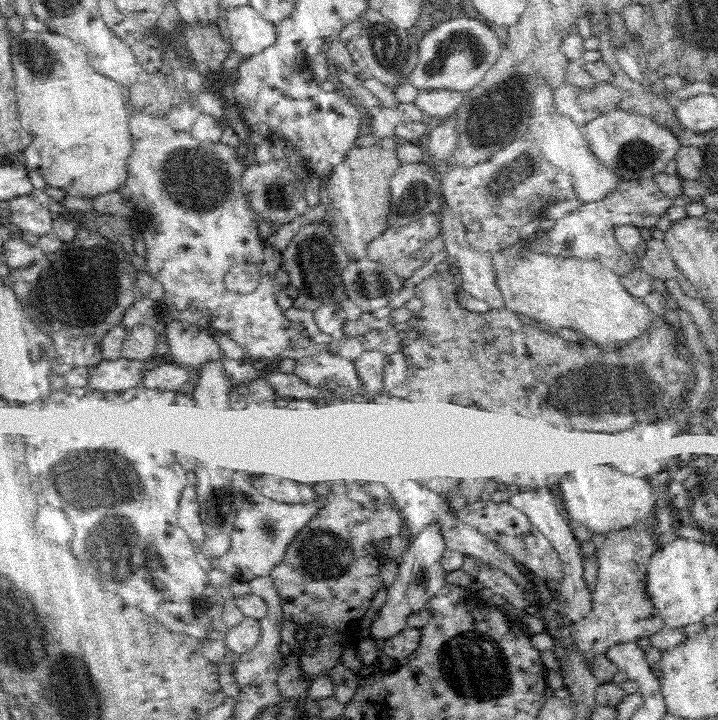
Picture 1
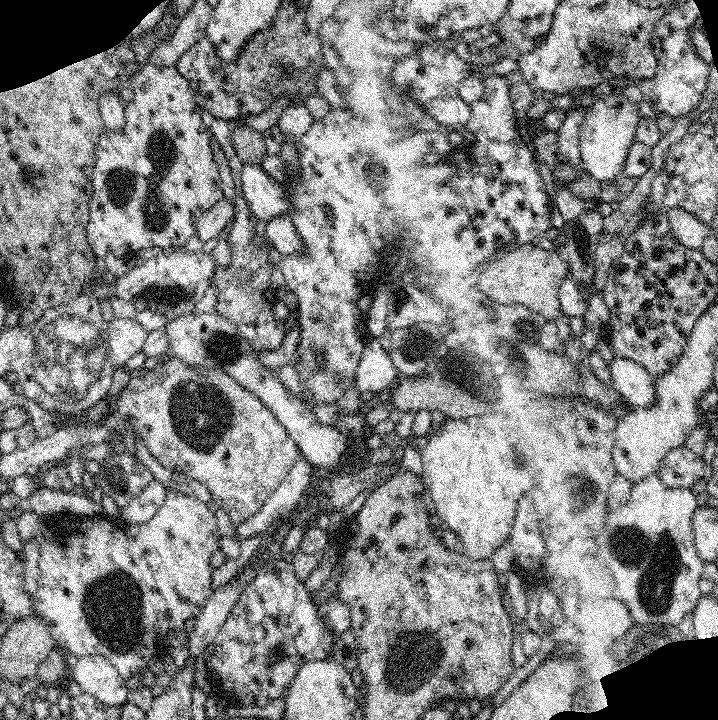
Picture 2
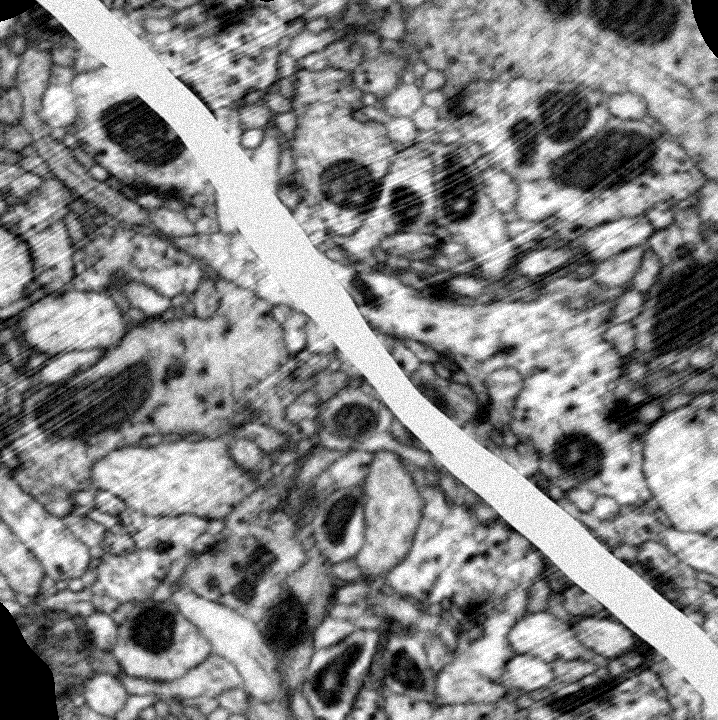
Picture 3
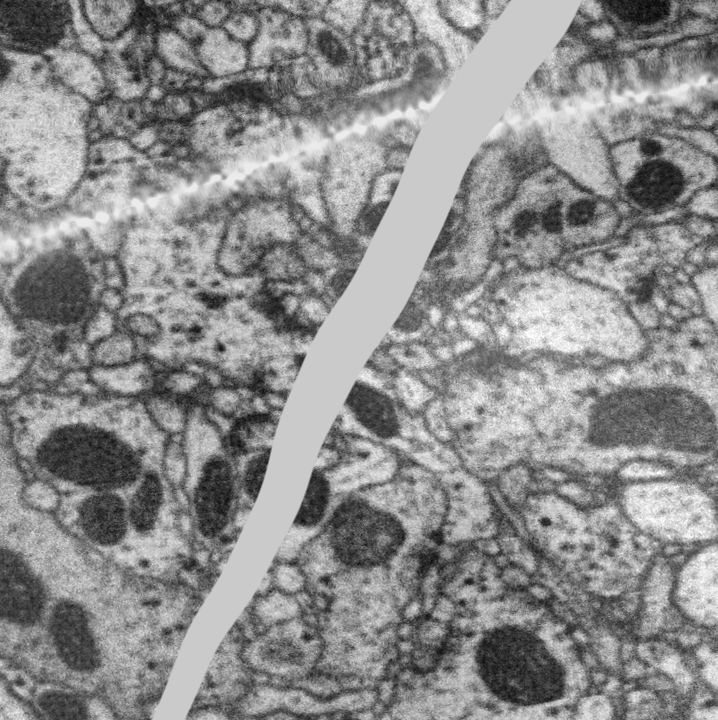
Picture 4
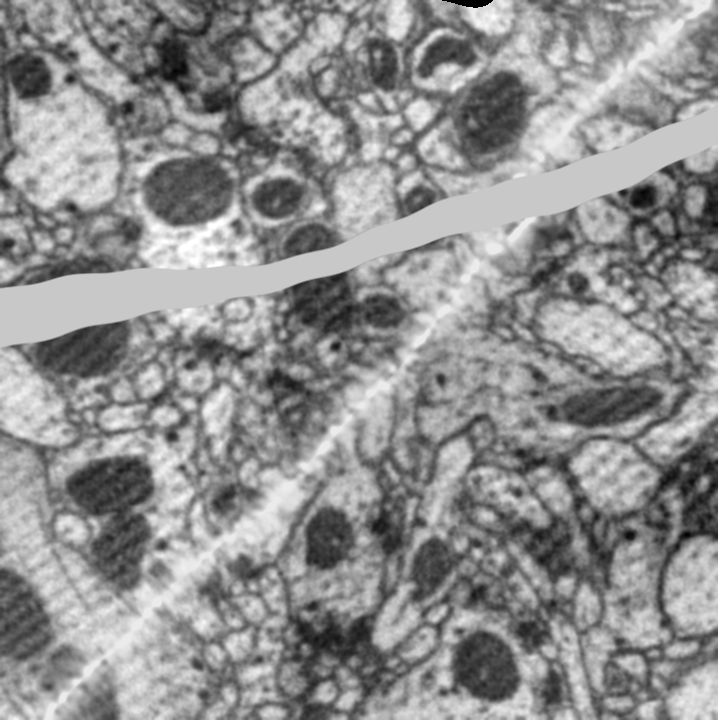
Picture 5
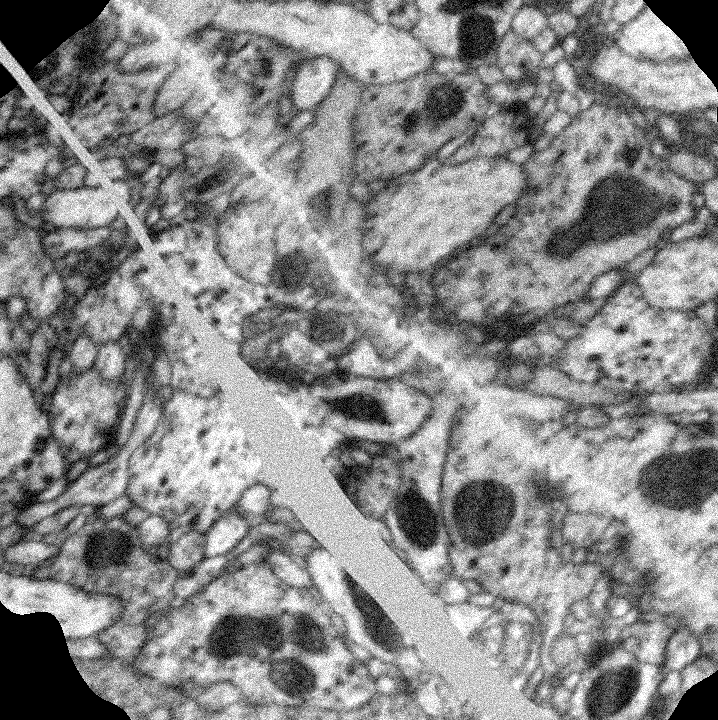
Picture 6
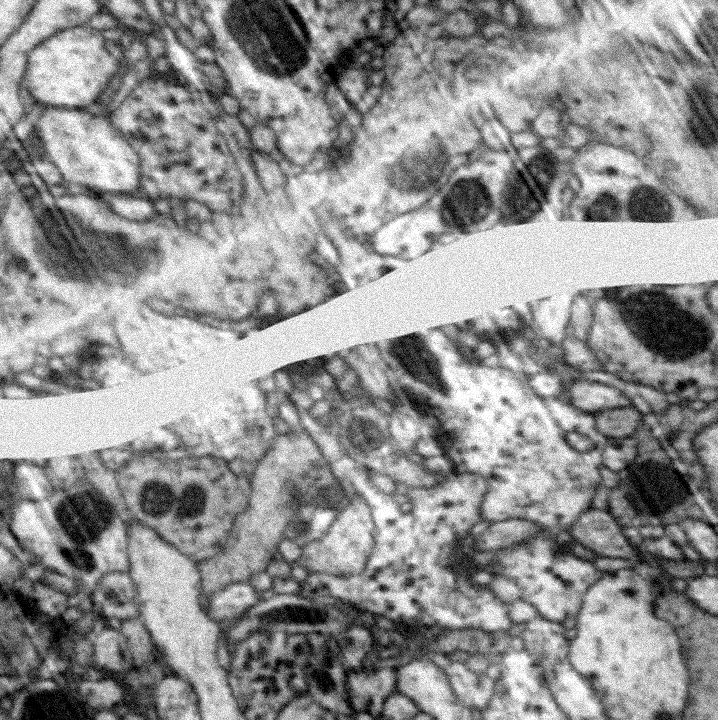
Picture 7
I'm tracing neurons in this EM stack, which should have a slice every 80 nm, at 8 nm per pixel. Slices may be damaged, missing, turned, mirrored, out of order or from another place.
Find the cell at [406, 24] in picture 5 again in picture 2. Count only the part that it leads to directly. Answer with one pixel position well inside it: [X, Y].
[690, 233]

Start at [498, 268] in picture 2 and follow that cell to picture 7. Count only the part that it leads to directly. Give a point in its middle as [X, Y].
[344, 551]

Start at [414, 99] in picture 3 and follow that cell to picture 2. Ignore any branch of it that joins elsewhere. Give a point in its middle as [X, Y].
[124, 339]

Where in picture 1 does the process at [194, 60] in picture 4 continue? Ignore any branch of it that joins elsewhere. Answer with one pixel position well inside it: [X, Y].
[198, 5]

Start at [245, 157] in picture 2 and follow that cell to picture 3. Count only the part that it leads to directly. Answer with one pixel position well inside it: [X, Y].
[616, 269]

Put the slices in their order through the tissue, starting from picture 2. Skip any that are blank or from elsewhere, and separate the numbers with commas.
2, 6, 7, 4, 3, 1, 5

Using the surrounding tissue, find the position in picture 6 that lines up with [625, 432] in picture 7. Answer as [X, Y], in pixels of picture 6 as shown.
[176, 547]

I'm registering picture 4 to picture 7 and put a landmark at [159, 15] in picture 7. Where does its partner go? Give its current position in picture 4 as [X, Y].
[632, 662]

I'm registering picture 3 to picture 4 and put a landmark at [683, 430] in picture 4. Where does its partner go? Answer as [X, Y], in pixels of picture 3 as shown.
[62, 405]

